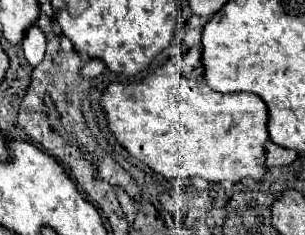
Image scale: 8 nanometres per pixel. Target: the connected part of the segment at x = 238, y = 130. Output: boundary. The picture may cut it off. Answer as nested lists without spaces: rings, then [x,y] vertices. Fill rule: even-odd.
[[[190,49],[180,61],[164,63],[142,83],[110,83],[100,105],[106,111],[108,127],[116,135],[118,143],[162,177],[200,177],[210,183],[240,183],[244,179],[262,181],[266,175],[266,143],[270,141],[266,103],[252,93],[222,95],[212,91],[202,79],[200,49]]]

